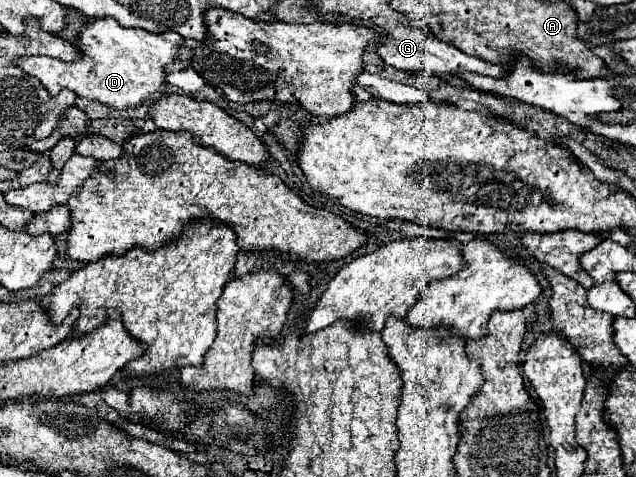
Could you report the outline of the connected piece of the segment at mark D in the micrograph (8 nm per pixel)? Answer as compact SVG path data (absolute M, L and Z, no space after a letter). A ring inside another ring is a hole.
M110 18L86 22L80 28L78 50L82 58L76 62L62 62L50 56L18 58L16 64L30 76L36 76L44 88L56 96L62 90L72 90L82 98L98 100L114 110L138 108L152 102L160 88L166 84L166 66L178 60L178 50L184 38L172 30L152 34L138 28L122 28Z

